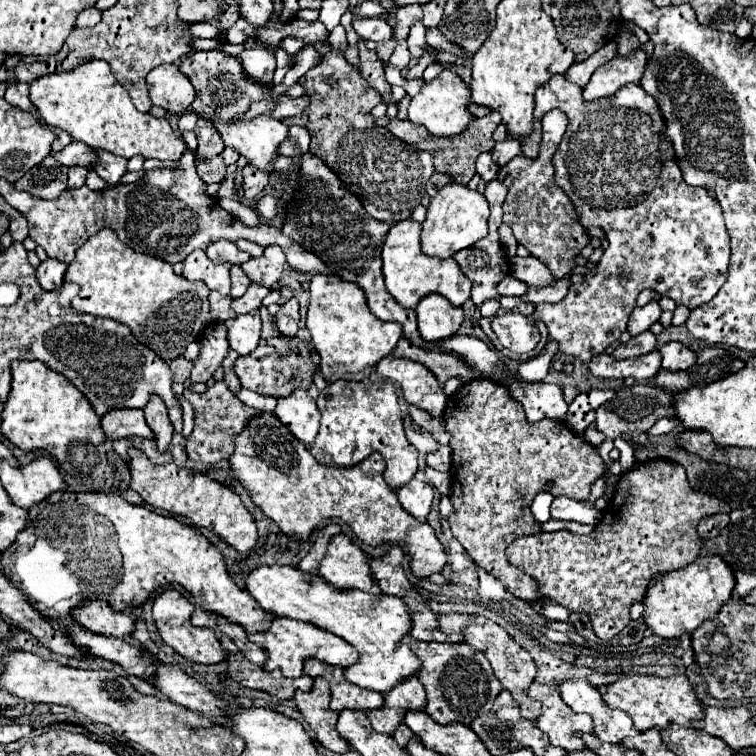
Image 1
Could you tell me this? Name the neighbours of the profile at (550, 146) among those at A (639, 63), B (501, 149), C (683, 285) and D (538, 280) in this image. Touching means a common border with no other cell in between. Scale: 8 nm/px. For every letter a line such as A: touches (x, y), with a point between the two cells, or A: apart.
A: apart
B: touches (510, 160)
C: touches (552, 162)
D: touches (544, 264)

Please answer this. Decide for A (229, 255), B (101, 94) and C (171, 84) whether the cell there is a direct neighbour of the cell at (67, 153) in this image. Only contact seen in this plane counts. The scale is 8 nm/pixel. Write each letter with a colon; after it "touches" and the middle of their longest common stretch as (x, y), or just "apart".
A: apart
B: touches (84, 142)
C: apart

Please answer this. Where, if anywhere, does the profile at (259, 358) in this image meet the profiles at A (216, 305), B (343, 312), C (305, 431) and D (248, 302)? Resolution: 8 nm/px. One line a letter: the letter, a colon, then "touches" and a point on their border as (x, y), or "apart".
A: apart
B: touches (317, 354)
C: touches (292, 392)
D: apart

